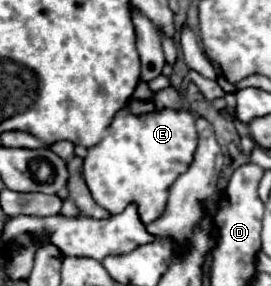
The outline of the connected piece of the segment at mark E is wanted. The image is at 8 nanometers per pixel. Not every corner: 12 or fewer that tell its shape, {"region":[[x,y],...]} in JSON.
{"region":[[122,107],[84,157],[108,213],[166,211],[198,135],[190,111]]}

